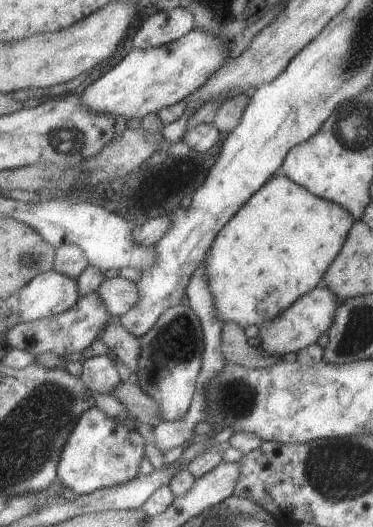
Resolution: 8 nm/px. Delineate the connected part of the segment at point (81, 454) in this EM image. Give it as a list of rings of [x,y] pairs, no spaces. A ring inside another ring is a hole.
[[[93,407],[82,414],[66,444],[60,460],[58,480],[78,495],[133,481],[141,475],[139,468],[146,457],[145,443],[145,438],[139,432],[120,426],[117,421],[107,418],[99,408]]]

